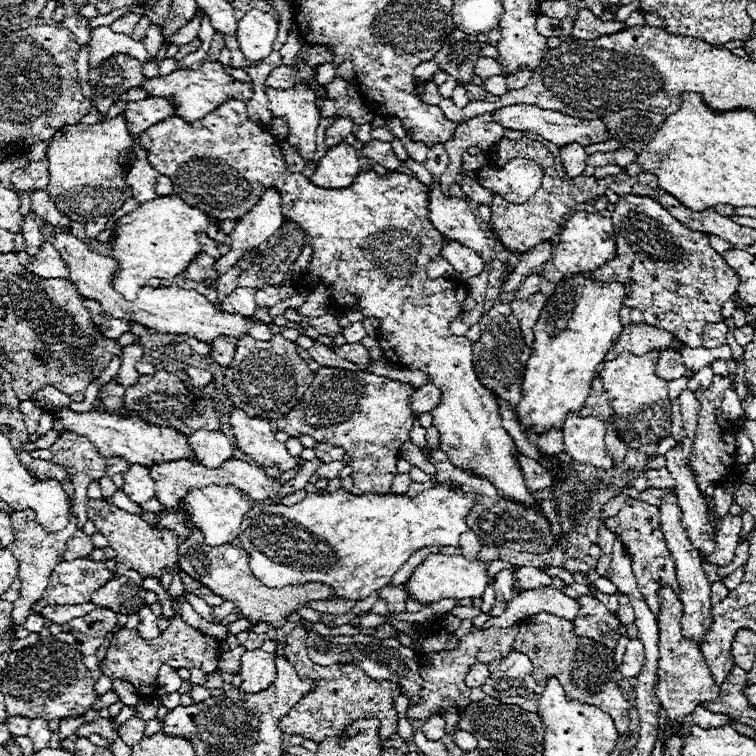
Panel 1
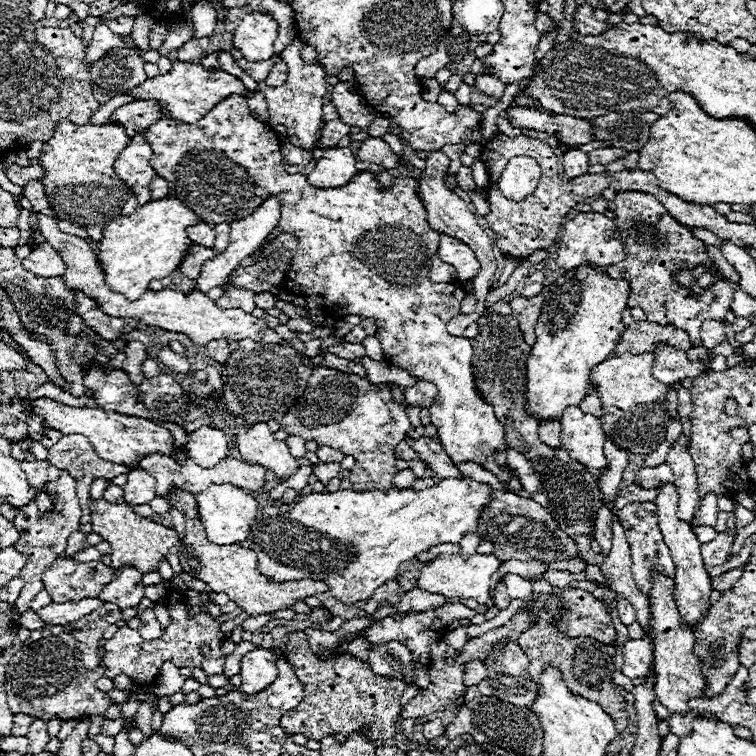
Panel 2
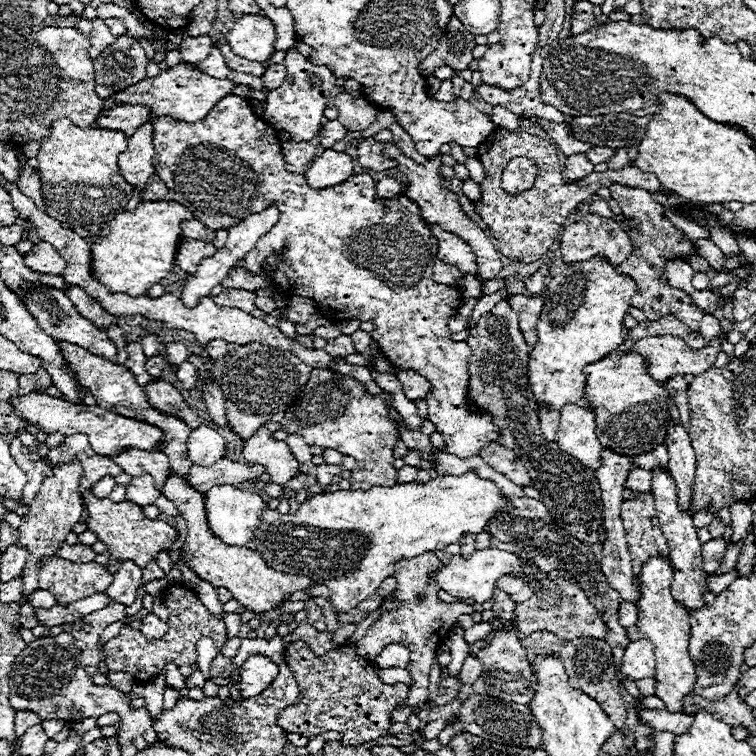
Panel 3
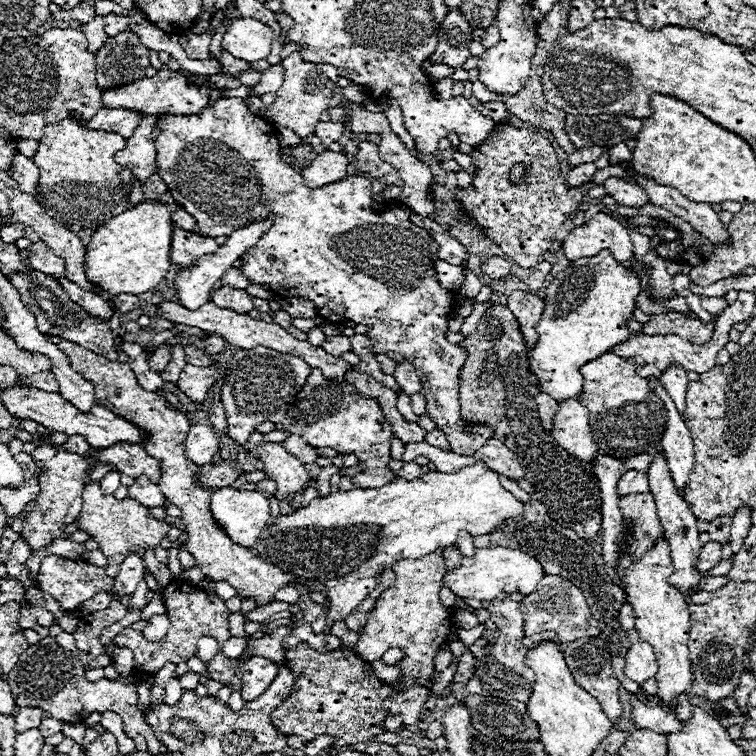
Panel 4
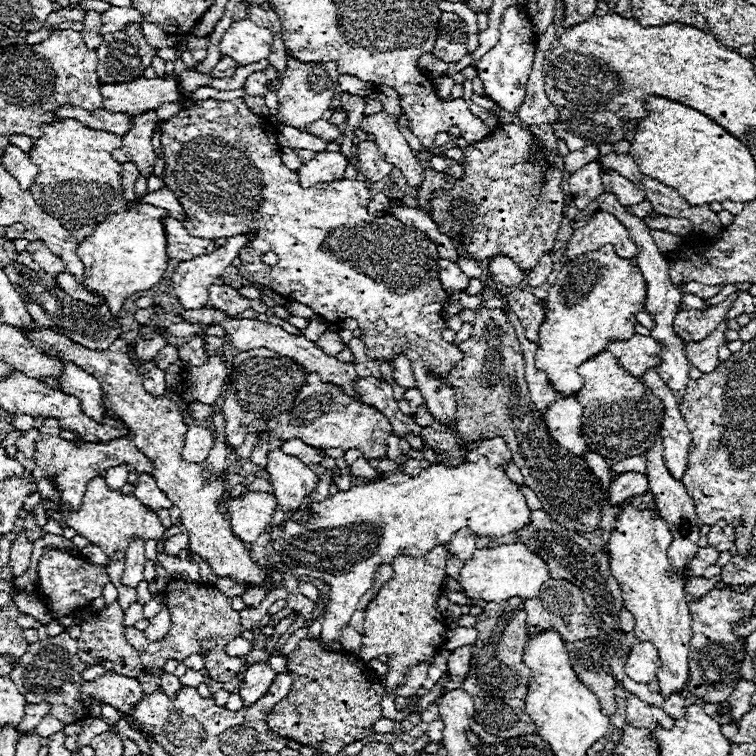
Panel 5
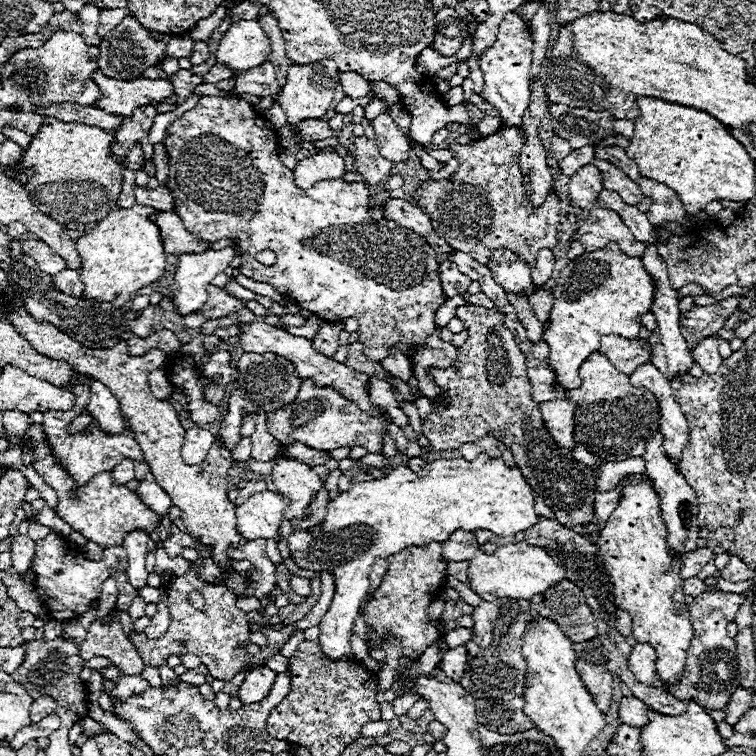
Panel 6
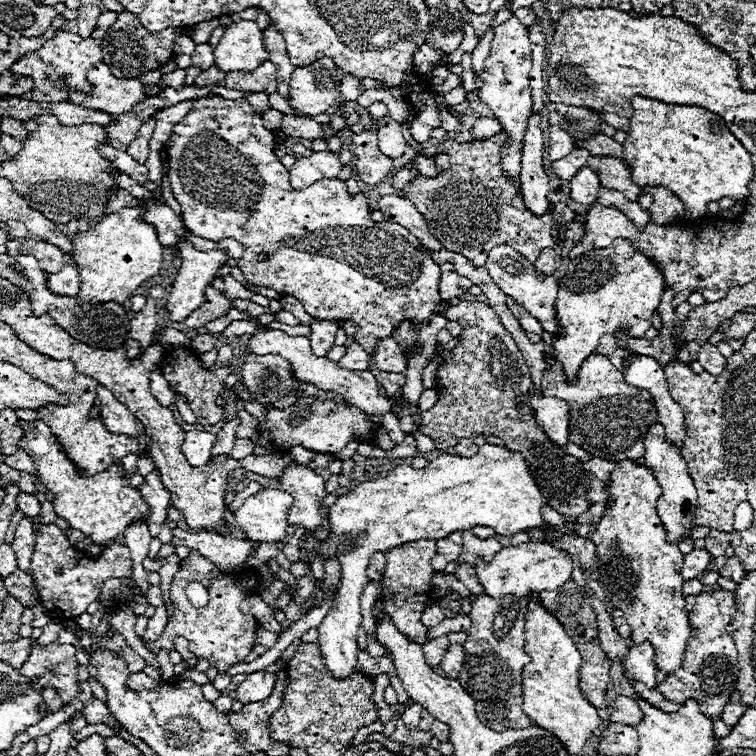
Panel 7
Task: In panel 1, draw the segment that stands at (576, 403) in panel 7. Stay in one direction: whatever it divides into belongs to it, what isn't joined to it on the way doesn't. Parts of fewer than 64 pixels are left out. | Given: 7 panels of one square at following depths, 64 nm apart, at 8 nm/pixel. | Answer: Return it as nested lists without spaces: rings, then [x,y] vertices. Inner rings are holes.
[[[652,350],[642,356],[632,355],[628,352],[622,356],[604,362],[598,370],[598,376],[604,382],[606,392],[610,394],[610,406],[614,416],[618,416],[618,432],[622,440],[634,448],[656,448],[672,430],[672,404],[668,398],[668,382],[656,374],[660,350]]]

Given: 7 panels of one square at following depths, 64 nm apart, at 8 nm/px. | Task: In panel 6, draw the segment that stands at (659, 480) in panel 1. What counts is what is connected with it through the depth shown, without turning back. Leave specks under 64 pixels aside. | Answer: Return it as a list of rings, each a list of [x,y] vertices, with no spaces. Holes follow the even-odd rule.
[[[622,478],[618,482],[618,486],[614,490],[608,490],[608,492],[600,492],[598,498],[596,498],[596,514],[594,514],[594,526],[585,526],[583,527],[585,534],[590,534],[598,528],[602,528],[602,524],[606,522],[606,518],[614,512],[614,508],[618,506],[620,498],[622,498],[622,488],[626,484],[626,478]]]

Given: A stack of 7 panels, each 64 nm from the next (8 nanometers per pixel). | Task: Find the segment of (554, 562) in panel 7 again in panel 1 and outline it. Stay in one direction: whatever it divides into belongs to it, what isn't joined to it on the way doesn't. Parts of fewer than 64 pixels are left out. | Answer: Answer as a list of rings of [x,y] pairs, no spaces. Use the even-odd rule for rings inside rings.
[[[428,554],[422,560],[422,564],[418,564],[414,568],[414,574],[410,576],[410,580],[406,584],[406,592],[408,592],[408,596],[412,596],[420,604],[438,602],[438,600],[444,600],[444,598],[454,598],[454,600],[480,598],[484,588],[486,588],[486,580],[488,580],[486,564],[488,562],[482,562],[482,560],[468,562],[464,556]]]

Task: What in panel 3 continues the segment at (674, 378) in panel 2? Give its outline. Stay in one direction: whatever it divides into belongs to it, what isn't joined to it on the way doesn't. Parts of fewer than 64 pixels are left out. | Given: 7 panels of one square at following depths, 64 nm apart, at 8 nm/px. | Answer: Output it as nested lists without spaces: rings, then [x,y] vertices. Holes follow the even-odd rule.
[[[722,334],[722,338],[716,338],[710,346],[704,346],[702,350],[690,350],[680,338],[652,336],[638,342],[634,352],[640,352],[642,356],[646,356],[648,372],[654,380],[668,382],[676,374],[698,376],[708,368],[712,368],[724,338],[726,334]]]

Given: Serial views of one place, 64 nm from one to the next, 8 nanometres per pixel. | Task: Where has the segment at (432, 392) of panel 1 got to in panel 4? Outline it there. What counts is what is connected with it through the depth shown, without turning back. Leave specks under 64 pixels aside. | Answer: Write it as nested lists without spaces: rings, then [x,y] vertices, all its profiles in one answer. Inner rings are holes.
[[[400,362],[396,366],[394,378],[396,378],[396,382],[400,384],[400,388],[406,396],[414,396],[414,394],[422,392],[422,380],[416,374],[416,368],[410,362]]]

